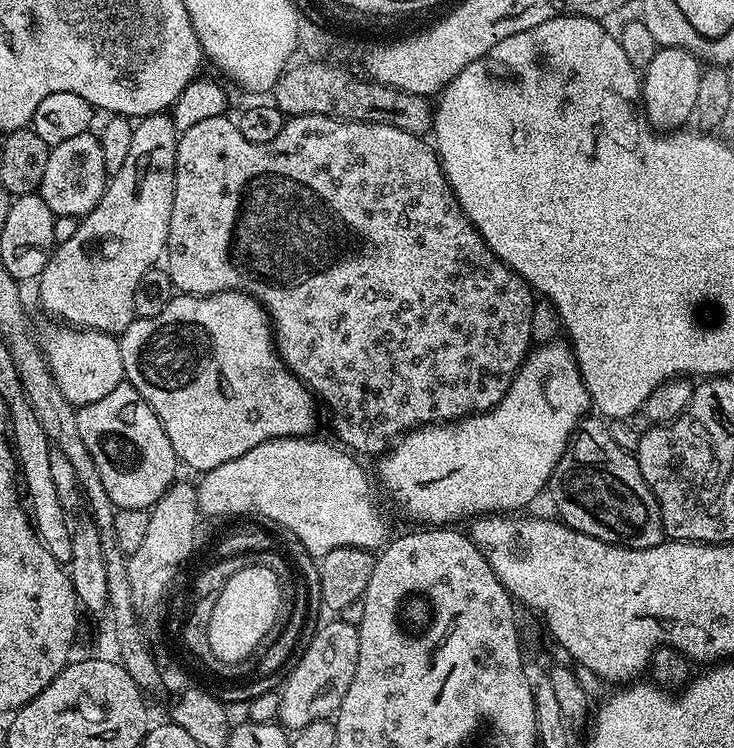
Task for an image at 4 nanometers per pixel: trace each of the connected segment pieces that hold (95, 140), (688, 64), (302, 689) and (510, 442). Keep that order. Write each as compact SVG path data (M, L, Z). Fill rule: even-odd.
M86 131L49 149L38 195L56 216L83 218L98 204L107 188L108 175L99 137Z
M659 47L651 59L650 64L642 71L642 107L649 124L656 130L681 129L689 119L693 119L696 111L695 102L698 95L698 84L701 76L702 64L694 54L681 48Z
M333 618L309 642L304 654L280 690L279 723L297 732L312 722L333 717L340 708L358 664L359 627Z
M564 342L542 344L524 357L510 390L506 390L502 402L495 404L491 412L466 416L459 422L426 424L404 433L375 461L374 476L379 487L383 491L385 488L393 502L401 504L405 514L420 526L452 526L457 523L455 520L468 522L489 514L516 514L547 489L549 478L570 446L572 433L589 412L588 391L571 347Z

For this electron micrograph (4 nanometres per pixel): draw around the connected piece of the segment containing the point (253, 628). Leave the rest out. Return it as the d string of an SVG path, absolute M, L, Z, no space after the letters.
M246 566L222 586L212 601L208 627L208 641L214 658L223 664L243 665L243 660L264 639L267 641L273 635L272 627L280 616L280 603L284 600L280 586L282 580L278 574L264 566Z

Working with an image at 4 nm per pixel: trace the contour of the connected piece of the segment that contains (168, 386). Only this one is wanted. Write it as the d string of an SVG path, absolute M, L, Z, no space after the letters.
M219 292L213 296L173 296L170 306L162 310L162 314L142 316L132 321L132 325L119 333L120 349L122 350L122 366L127 383L133 384L146 398L146 402L158 414L162 426L166 430L166 438L170 438L170 446L174 446L174 454L181 465L193 468L196 474L214 470L214 466L222 466L222 462L230 462L234 458L242 458L246 450L254 450L254 446L262 446L267 440L277 440L287 436L307 436L315 433L316 408L318 401L312 391L293 374L286 365L280 353L276 350L276 338L272 331L272 321L259 302L244 292Z

